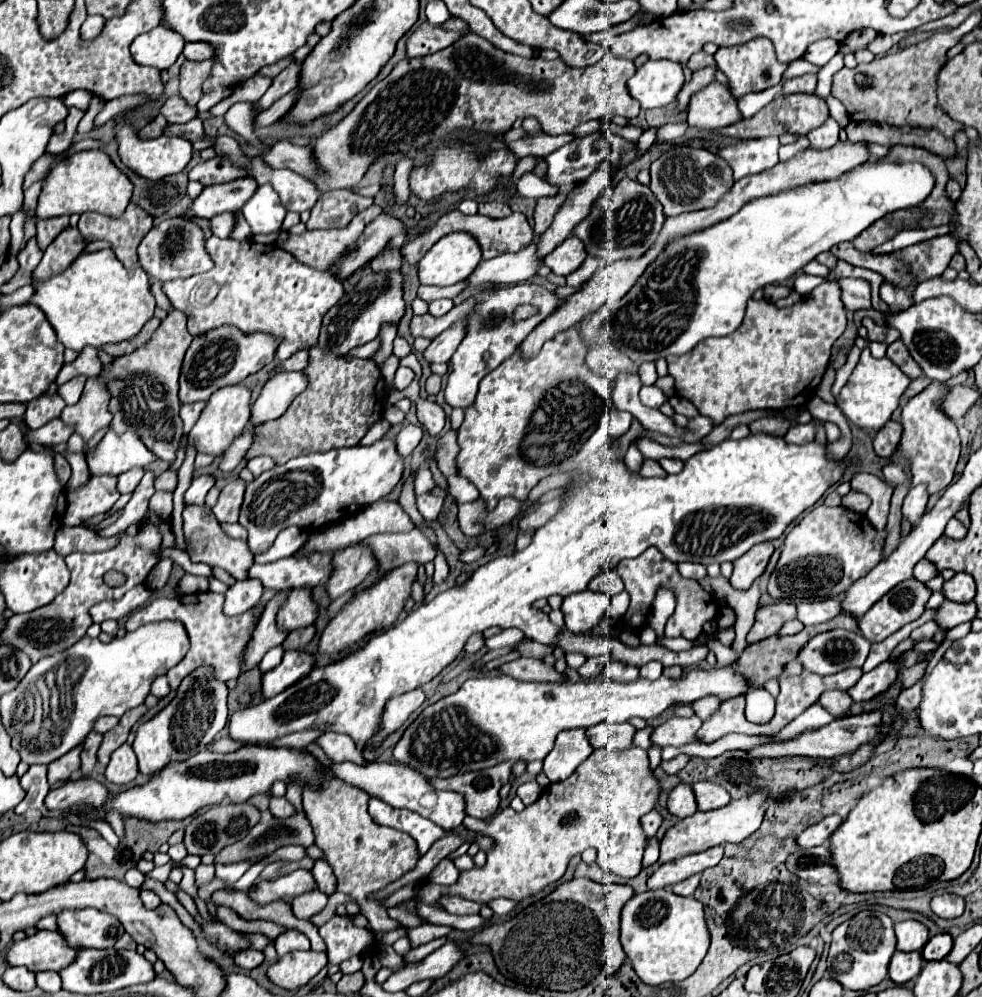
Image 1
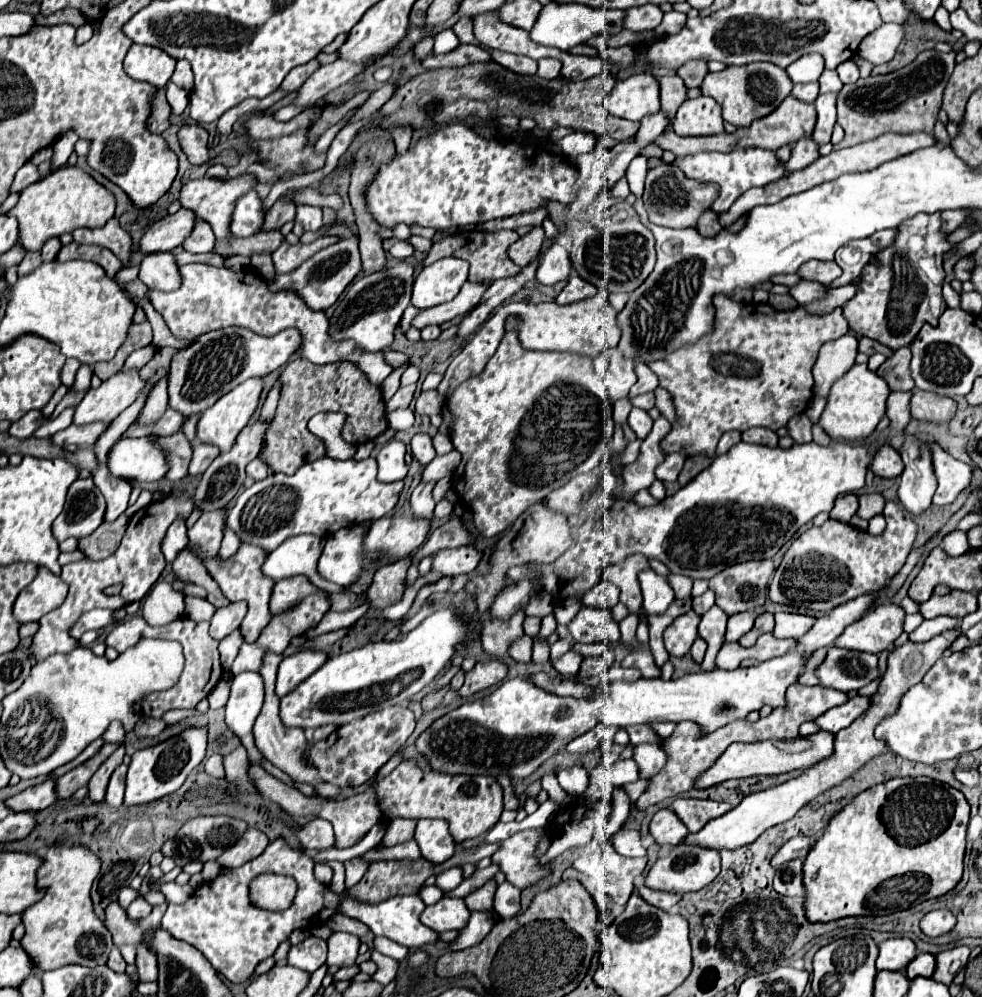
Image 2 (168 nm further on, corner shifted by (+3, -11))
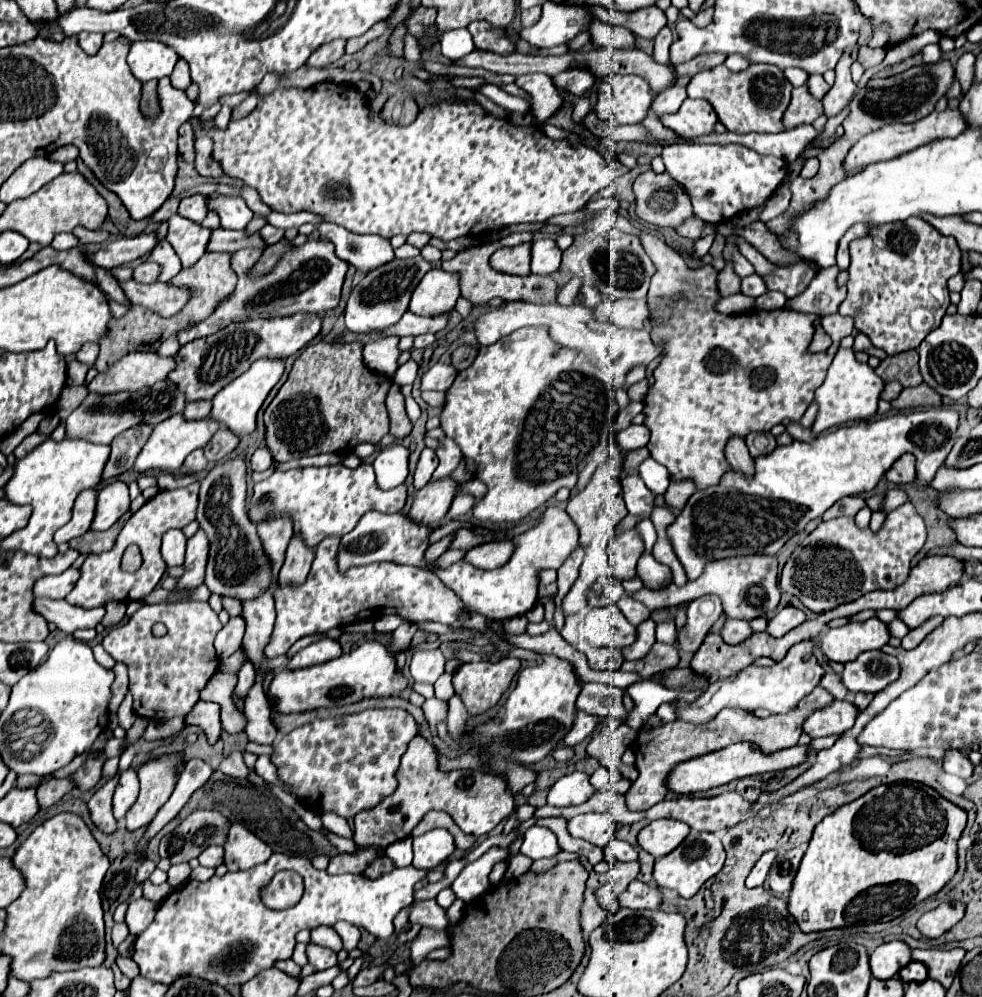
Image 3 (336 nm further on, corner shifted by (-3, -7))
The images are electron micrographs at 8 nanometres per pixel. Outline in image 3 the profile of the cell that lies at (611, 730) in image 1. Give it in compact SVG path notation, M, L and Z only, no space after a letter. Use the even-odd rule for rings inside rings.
M578 711L578 717L576 717L576 723L572 727L572 731L566 735L564 743L568 747L574 747L578 743L582 743L586 737L592 737L596 731L598 731L598 725L602 723L602 717L596 717L596 715L588 715L584 711Z

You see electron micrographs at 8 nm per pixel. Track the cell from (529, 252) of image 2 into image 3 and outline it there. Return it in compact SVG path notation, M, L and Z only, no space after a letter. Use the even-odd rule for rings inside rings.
M520 243L516 247L500 247L492 255L492 267L512 275L530 275L530 261L532 261L532 243Z

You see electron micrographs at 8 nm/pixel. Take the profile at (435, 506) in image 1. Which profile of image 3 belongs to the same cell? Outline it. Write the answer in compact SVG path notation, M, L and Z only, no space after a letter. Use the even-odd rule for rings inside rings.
M442 439L440 441L440 447L436 449L438 453L438 459L440 459L440 465L436 467L434 475L430 481L440 481L440 479L448 479L452 477L454 469L460 465L460 461L464 459L462 457L462 451L456 447L456 443L452 443L452 439Z

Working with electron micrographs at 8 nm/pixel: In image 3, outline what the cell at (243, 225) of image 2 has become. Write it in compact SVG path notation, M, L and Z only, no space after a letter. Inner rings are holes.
M218 195L216 199L208 201L208 207L218 211L220 227L224 227L224 229L246 229L246 225L254 217L252 209L240 197Z

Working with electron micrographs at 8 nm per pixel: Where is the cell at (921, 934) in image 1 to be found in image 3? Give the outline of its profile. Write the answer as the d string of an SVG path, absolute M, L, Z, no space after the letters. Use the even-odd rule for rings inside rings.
M904 941L882 943L870 953L870 967L876 979L890 979L900 973L904 965L912 961L912 949Z

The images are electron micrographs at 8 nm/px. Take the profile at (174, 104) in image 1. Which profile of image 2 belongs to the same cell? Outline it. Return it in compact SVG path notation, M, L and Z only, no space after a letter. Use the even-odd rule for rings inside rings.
M184 125L178 131L178 137L180 137L180 147L192 165L204 165L210 161L208 133L202 127Z

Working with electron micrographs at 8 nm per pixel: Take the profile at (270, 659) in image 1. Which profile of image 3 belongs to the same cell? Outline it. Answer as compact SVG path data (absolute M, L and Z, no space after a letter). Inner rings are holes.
M246 663L240 671L238 671L238 683L236 683L236 689L234 689L234 695L244 701L248 691L254 687L256 683L256 669L252 663Z

